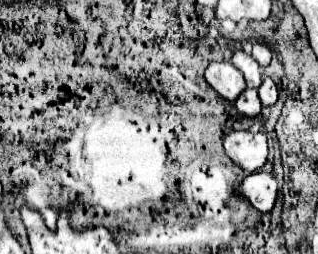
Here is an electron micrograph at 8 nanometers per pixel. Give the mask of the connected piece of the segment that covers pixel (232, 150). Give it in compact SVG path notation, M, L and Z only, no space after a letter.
M232 131L224 139L224 149L230 159L244 161L248 169L254 173L262 169L268 159L268 137L266 133L250 133L250 131Z

